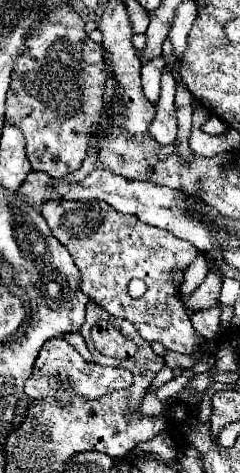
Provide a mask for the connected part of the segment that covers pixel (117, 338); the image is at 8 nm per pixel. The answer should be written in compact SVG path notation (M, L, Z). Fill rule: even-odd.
M99 322L93 332L93 342L95 342L95 348L105 354L105 356L113 356L113 358L125 359L129 356L133 356L137 352L135 344L125 338L113 324L109 322Z

